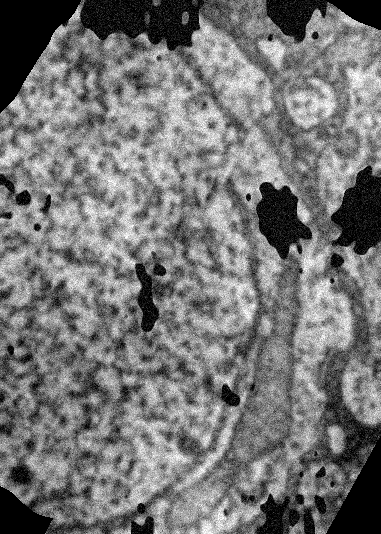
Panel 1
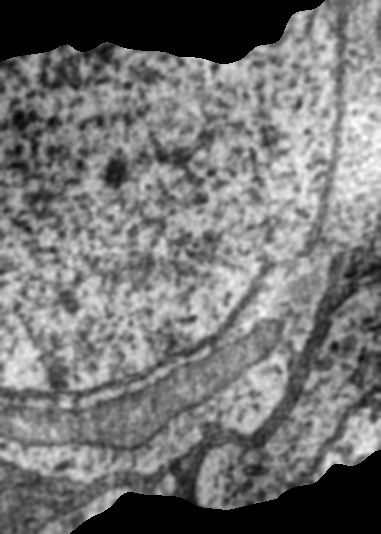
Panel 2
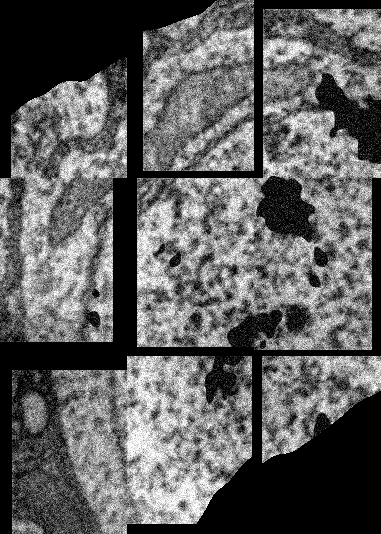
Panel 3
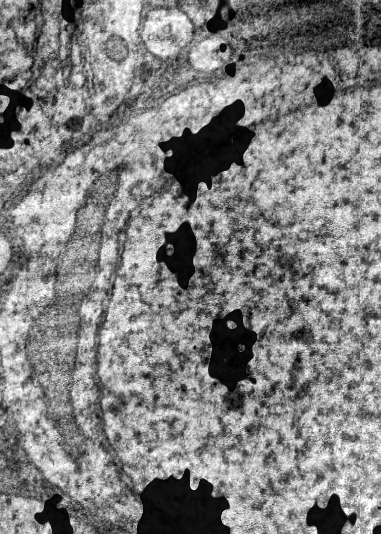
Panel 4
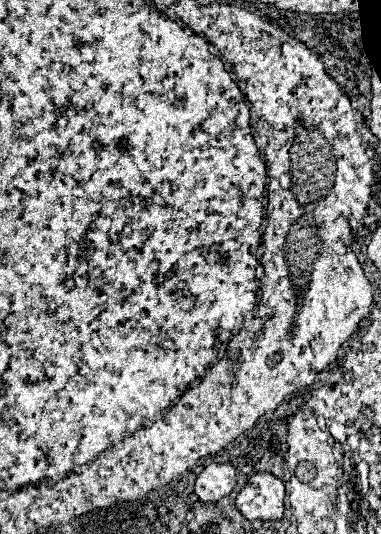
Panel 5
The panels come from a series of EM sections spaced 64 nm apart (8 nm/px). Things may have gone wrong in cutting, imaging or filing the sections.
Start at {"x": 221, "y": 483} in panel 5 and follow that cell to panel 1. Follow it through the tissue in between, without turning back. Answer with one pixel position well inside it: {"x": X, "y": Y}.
{"x": 273, "y": 50}

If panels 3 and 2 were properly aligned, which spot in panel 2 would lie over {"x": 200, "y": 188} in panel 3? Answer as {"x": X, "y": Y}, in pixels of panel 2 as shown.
{"x": 149, "y": 335}

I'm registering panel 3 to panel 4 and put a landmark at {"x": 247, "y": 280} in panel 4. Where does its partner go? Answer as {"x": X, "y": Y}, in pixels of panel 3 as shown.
{"x": 240, "y": 299}

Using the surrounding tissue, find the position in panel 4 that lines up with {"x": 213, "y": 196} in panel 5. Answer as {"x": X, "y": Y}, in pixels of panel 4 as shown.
{"x": 155, "y": 333}

